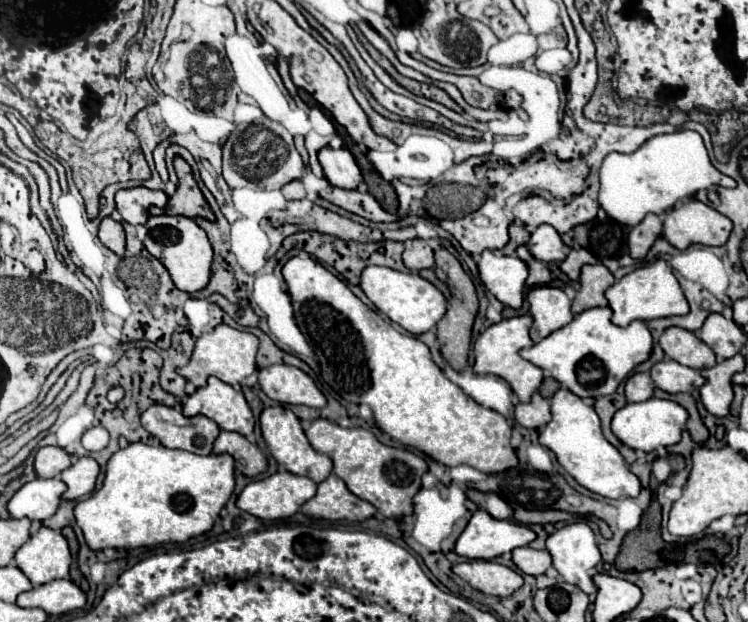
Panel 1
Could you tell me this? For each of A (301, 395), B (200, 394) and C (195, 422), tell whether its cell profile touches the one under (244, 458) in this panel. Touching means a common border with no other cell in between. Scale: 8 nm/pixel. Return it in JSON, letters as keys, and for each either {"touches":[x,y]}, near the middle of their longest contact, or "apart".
{"A":"apart","B":{"touches":[234,431]},"C":{"touches":[214,440]}}

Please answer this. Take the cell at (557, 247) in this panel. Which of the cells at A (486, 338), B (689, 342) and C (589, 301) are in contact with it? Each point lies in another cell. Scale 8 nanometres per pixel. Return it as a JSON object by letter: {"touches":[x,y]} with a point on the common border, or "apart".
{"A":"apart","B":"apart","C":"apart"}

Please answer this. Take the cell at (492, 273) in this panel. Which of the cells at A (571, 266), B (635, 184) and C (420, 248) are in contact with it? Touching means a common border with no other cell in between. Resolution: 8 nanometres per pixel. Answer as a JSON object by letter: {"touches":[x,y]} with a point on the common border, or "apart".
{"A":"apart","B":"apart","C":"apart"}

